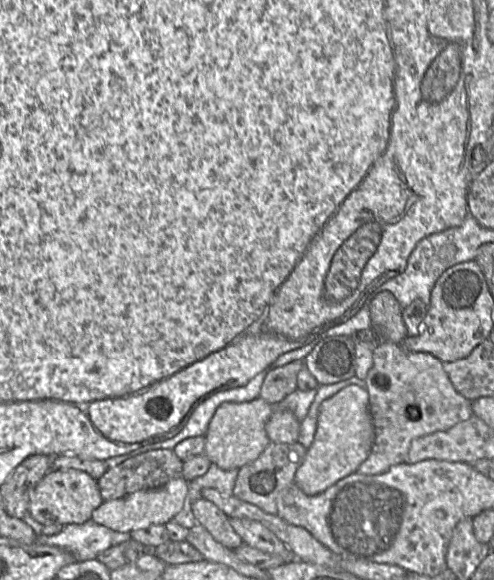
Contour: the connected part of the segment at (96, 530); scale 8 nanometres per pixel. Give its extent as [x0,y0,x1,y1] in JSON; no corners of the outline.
[35,519,115,561]

